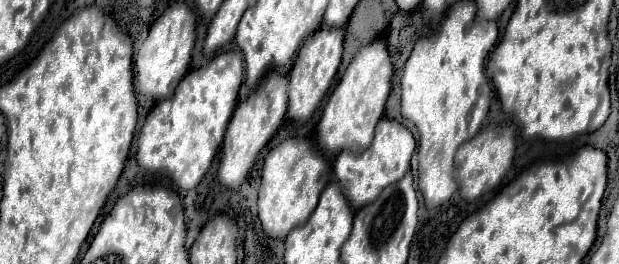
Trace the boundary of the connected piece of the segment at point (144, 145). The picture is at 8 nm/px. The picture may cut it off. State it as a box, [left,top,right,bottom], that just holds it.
[138,52,244,190]

